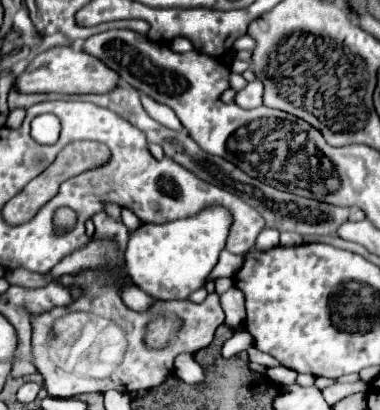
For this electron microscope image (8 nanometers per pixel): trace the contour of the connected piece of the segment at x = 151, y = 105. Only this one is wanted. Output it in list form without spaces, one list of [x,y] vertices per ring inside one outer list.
[[[140,94],[140,100],[142,100],[144,110],[146,110],[154,120],[158,120],[160,124],[164,124],[166,128],[182,130],[182,124],[180,124],[180,120],[178,120],[178,116],[174,114],[174,110],[172,110],[172,108],[162,106],[162,104],[158,104],[156,100],[150,100],[146,94]]]

